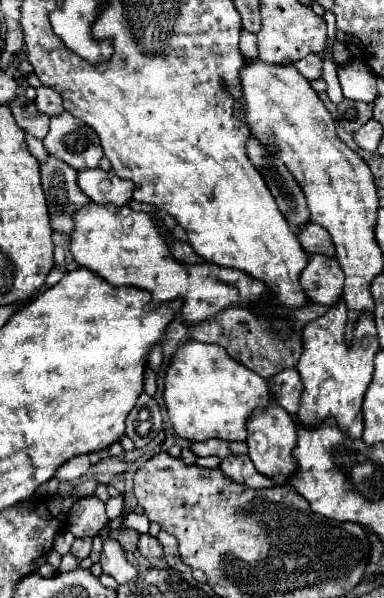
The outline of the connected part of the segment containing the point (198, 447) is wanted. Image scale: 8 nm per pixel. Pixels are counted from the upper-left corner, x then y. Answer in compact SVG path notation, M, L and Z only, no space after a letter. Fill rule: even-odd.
M204 440L204 442L192 442L190 450L196 456L230 456L230 454L246 454L244 442L226 442L226 440Z

